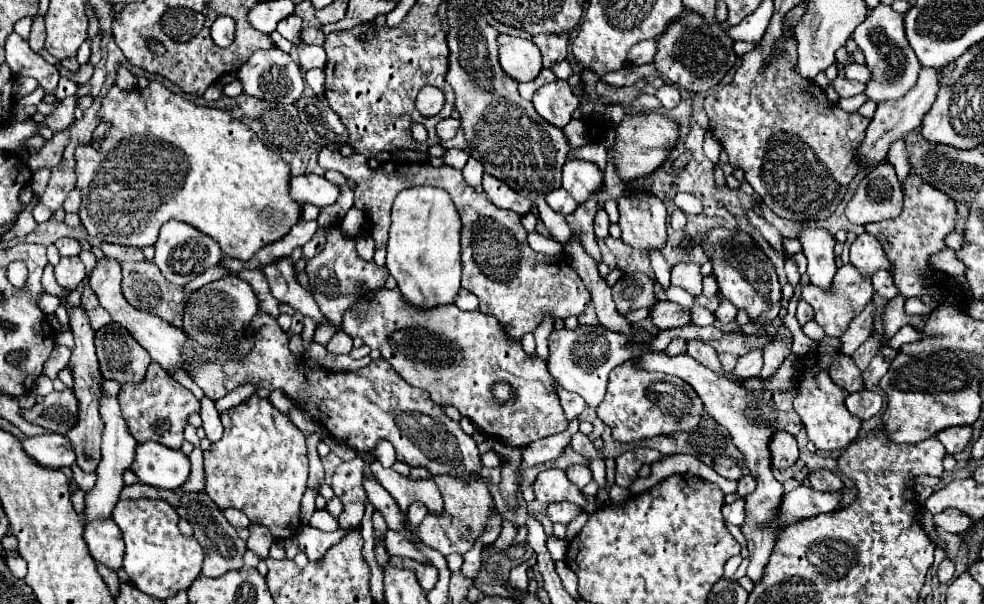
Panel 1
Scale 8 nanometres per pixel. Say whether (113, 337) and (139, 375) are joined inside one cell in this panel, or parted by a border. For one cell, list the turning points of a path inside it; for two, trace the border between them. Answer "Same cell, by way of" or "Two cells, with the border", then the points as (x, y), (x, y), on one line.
Same cell, by way of (137, 363)

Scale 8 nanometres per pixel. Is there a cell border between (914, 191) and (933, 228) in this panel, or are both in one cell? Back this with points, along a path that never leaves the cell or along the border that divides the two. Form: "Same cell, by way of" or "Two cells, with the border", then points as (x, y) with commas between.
Same cell, by way of (924, 212)

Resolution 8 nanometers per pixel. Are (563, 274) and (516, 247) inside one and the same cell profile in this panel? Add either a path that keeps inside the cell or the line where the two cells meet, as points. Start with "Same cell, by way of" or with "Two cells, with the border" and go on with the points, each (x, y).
Same cell, by way of (532, 276)

